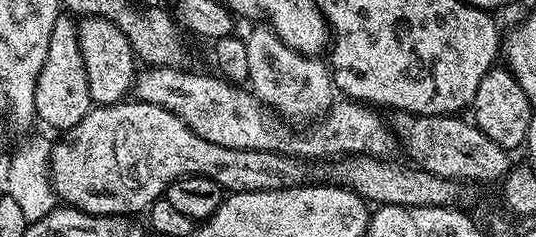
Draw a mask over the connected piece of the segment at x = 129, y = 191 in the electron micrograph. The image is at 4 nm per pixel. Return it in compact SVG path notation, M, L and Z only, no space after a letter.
M139 100L115 102L112 106L99 106L89 110L74 128L63 131L50 146L48 176L52 179L52 191L61 203L86 214L119 214L136 216L167 191L174 180L194 176L206 176L220 185L225 192L241 190L284 190L287 186L303 186L309 181L307 161L290 158L265 150L235 150L214 144L198 136L174 112L158 104Z

